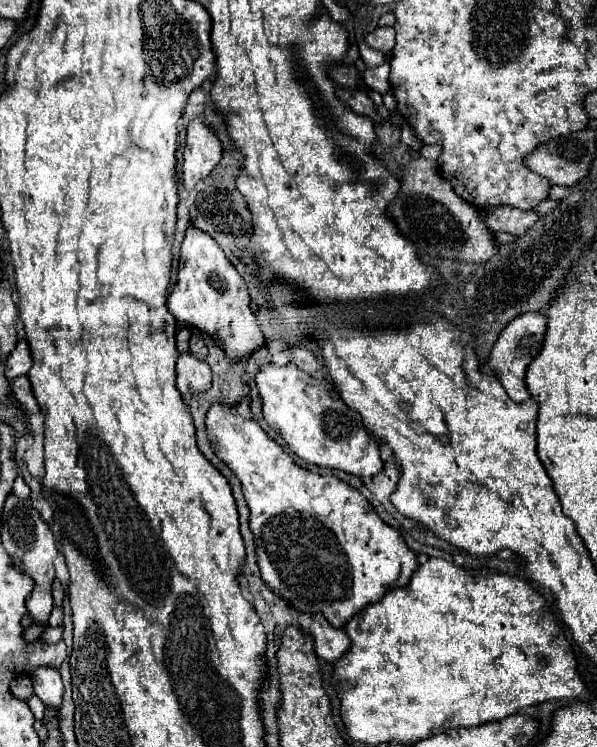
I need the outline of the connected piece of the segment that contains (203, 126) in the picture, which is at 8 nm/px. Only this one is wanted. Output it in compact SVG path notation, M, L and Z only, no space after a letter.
M194 118L188 124L188 138L184 148L184 164L182 164L184 188L192 190L196 182L208 178L214 166L220 162L220 158L222 158L222 142L202 118Z

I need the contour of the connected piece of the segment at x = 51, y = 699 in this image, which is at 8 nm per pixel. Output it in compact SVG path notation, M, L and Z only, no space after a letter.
M38 666L32 674L32 684L34 684L34 694L46 704L46 706L56 706L60 708L62 704L62 678L58 668L52 666Z

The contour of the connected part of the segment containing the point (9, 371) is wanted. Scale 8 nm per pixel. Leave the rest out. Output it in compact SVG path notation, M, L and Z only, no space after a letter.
M22 338L6 360L6 378L14 380L22 374L28 374L30 368L32 368L32 354L30 354L26 338Z

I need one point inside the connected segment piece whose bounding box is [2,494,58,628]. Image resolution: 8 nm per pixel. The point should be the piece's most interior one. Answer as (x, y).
(28, 540)

